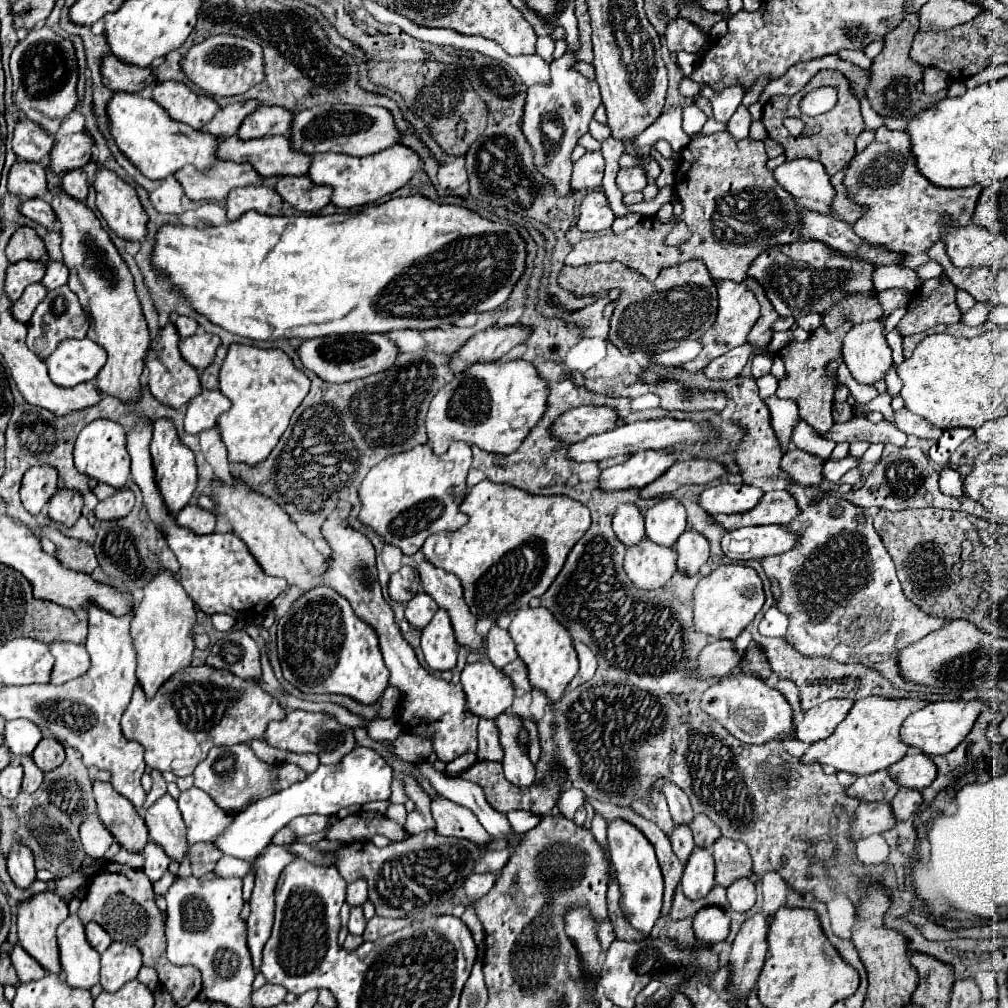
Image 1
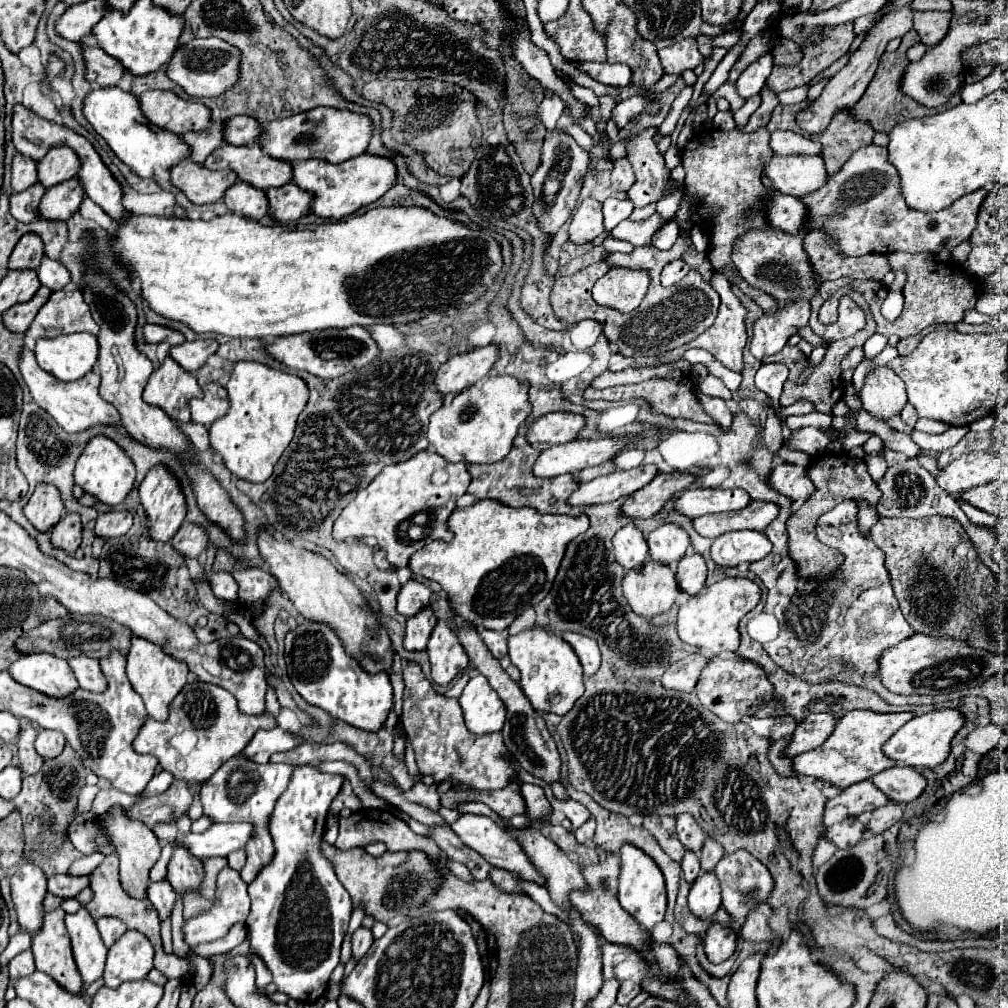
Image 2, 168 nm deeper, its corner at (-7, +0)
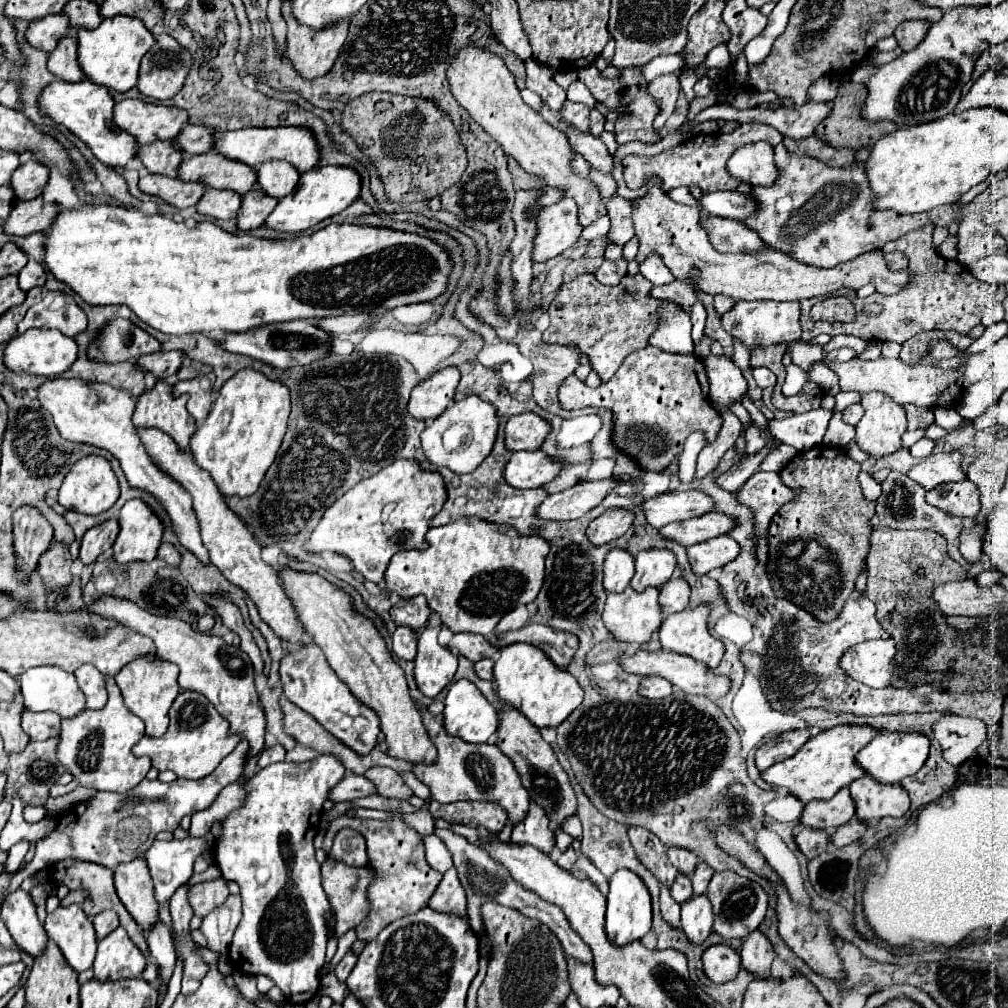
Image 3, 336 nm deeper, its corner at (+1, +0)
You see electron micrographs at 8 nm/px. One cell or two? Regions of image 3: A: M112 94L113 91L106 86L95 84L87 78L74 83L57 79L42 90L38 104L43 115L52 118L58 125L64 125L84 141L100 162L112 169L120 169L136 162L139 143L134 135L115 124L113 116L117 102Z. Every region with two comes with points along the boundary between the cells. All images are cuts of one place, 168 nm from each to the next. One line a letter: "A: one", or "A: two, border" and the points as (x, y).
A: one

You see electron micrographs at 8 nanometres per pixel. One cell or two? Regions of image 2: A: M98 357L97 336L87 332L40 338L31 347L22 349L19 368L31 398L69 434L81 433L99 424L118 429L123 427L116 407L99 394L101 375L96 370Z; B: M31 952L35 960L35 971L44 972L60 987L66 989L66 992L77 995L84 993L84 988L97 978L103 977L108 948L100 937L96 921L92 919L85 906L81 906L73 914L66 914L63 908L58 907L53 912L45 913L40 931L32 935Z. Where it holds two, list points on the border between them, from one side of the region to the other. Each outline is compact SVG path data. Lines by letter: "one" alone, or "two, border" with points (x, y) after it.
A: two, border (31, 346), (37, 363), (64, 381), (76, 380), (85, 373), (95, 370)
B: two, border (66, 914), (63, 917), (63, 922), (70, 940), (72, 957), (81, 979), (86, 985)

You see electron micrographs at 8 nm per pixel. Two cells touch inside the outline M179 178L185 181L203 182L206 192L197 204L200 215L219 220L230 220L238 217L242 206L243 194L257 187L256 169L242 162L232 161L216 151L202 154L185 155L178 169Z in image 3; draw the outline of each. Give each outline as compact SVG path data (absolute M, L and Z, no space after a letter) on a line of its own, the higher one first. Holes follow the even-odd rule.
M216 151L202 154L185 155L178 169L179 178L185 181L203 182L206 187L233 190L238 194L247 194L248 191L257 187L256 169L242 162L232 161Z
M207 187L203 198L197 204L197 211L200 215L212 216L219 220L237 219L242 197L243 195L233 190Z

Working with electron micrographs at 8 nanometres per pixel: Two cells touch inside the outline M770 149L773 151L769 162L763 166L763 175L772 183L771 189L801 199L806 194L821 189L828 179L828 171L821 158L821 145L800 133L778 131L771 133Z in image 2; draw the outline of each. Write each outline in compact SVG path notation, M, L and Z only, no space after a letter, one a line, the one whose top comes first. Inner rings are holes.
M778 131L771 133L770 149L773 154L789 155L821 155L821 145L819 142L810 140L800 133L793 131Z
M773 154L763 166L763 175L772 183L771 189L801 199L821 189L828 179L821 155Z

